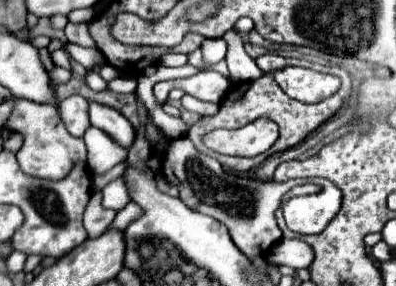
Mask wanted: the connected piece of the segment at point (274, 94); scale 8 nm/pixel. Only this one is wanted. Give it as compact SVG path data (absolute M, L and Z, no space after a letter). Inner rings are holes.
M264 55L264 57L256 59L256 63L258 63L260 69L264 71L264 75L262 75L260 79L256 79L256 81L252 81L252 83L246 83L244 89L242 89L242 85L234 85L234 87L228 91L228 95L226 95L226 99L222 101L222 105L220 105L220 109L218 109L216 115L212 115L212 117L202 117L198 123L194 123L194 125L188 129L188 139L196 145L198 151L202 151L202 153L206 153L206 155L210 155L210 157L216 157L224 167L234 169L234 171L250 171L250 169L258 167L258 165L260 165L266 157L270 157L272 153L280 153L280 151L286 151L286 149L298 145L298 143L304 141L307 135L310 135L314 129L318 129L324 121L328 121L328 119L342 107L344 99L348 99L350 93L352 93L350 75L348 75L344 69L318 67L318 65L308 63L308 61L294 61L294 59L284 59L284 57L276 57L276 55ZM286 65L298 65L298 67L308 67L308 69L314 69L314 71L322 71L322 73L336 75L336 77L340 77L342 85L340 85L340 89L336 91L336 95L328 97L326 101L314 103L314 105L306 105L306 103L294 101L294 99L290 99L290 97L280 89L280 85L278 85L278 83L274 81L274 77L272 77L272 71L274 71L274 69L282 69L282 67L286 67ZM258 117L268 117L268 119L272 119L274 123L278 123L278 127L280 127L280 139L268 149L266 155L252 157L252 159L228 157L228 155L220 155L220 153L216 153L216 151L208 149L208 147L204 145L204 141L202 141L202 137L204 137L206 133L214 131L214 129L238 129L239 127L248 125L248 123L252 123L252 121L256 121Z

